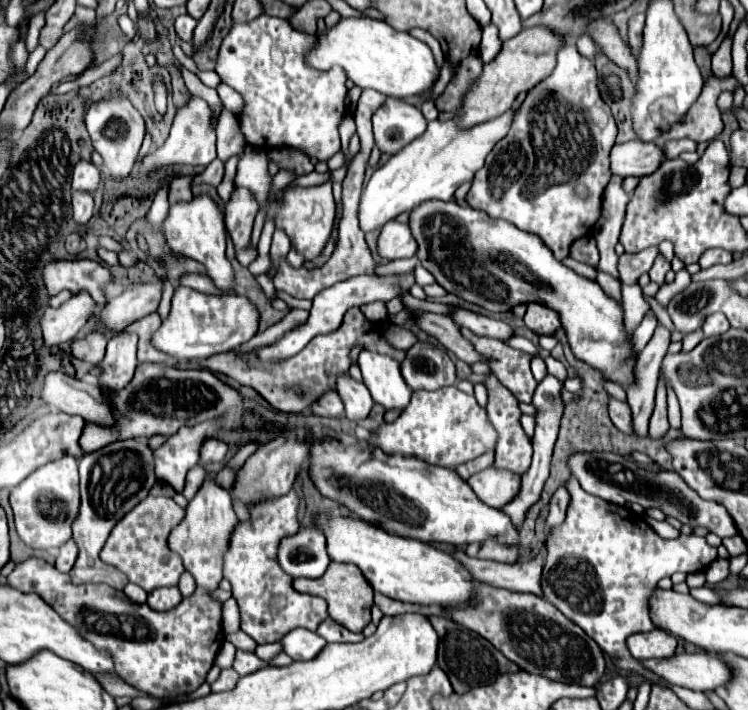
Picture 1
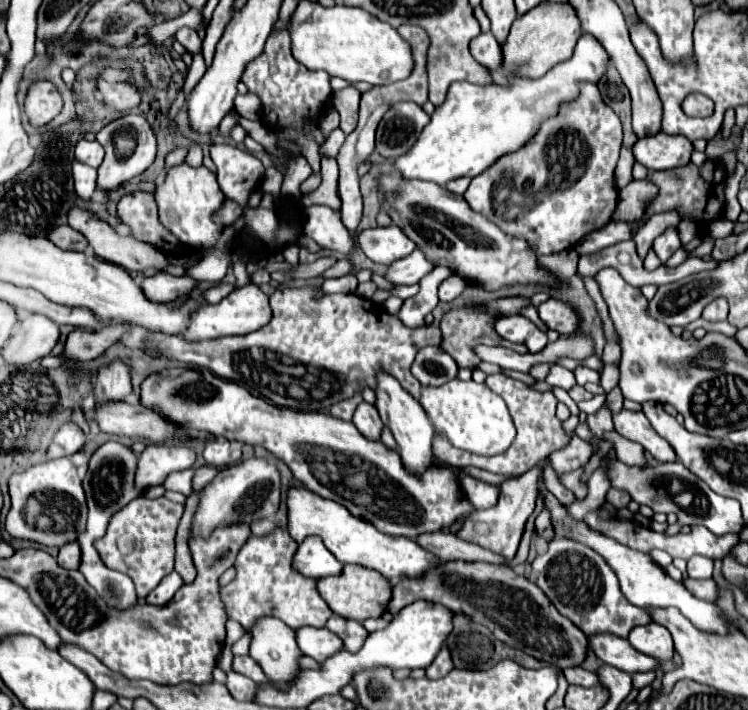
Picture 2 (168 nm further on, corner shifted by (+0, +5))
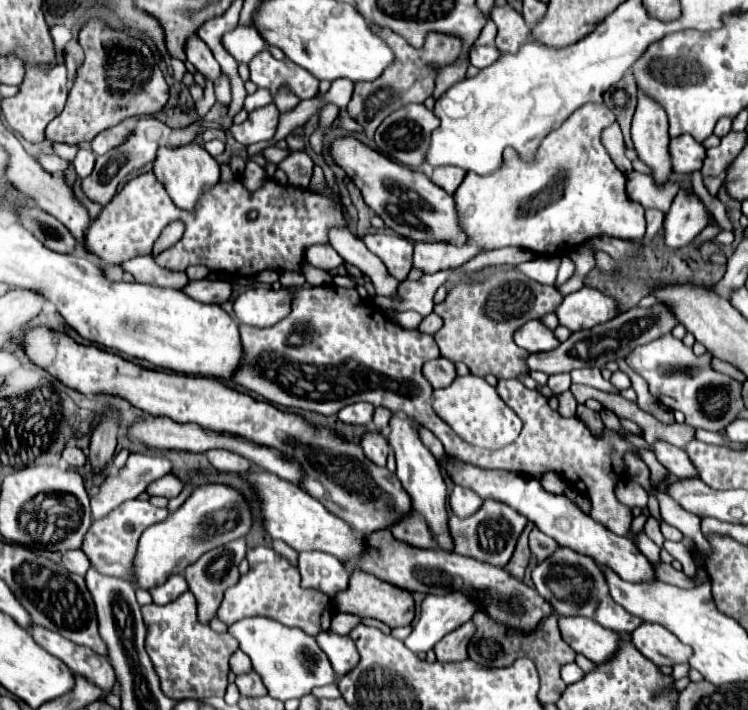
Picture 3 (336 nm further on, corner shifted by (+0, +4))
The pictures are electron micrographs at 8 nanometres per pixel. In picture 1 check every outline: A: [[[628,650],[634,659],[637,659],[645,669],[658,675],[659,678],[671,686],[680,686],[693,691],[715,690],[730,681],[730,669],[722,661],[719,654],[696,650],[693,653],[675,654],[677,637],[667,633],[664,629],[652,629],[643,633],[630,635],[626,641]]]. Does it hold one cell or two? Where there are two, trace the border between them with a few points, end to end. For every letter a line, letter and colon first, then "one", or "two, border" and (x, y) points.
A: two, border (674, 654), (660, 658), (638, 660)

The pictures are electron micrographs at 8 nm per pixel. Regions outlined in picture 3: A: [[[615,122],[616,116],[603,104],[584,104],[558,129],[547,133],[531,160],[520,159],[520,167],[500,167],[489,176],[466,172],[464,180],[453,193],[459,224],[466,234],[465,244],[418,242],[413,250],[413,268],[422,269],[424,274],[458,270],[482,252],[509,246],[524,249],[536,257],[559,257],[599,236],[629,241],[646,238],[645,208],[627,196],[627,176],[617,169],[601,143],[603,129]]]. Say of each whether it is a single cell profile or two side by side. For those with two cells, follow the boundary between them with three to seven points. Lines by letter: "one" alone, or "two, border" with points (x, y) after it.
A: one

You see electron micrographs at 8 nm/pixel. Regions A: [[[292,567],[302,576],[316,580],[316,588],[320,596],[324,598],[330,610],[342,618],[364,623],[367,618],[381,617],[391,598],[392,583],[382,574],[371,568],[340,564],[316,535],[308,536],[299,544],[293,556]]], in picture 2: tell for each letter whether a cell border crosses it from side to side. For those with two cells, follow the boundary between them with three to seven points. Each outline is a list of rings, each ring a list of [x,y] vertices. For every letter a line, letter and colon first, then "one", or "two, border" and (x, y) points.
A: two, border (343, 565), (339, 573), (326, 575), (316, 580)

